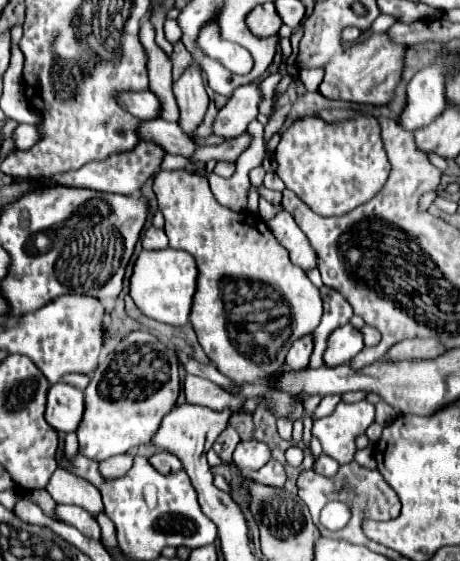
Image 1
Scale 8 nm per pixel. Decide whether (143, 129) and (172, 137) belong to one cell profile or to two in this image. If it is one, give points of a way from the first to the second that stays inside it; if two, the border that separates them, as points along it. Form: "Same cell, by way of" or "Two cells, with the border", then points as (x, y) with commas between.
Same cell, by way of (158, 131)

